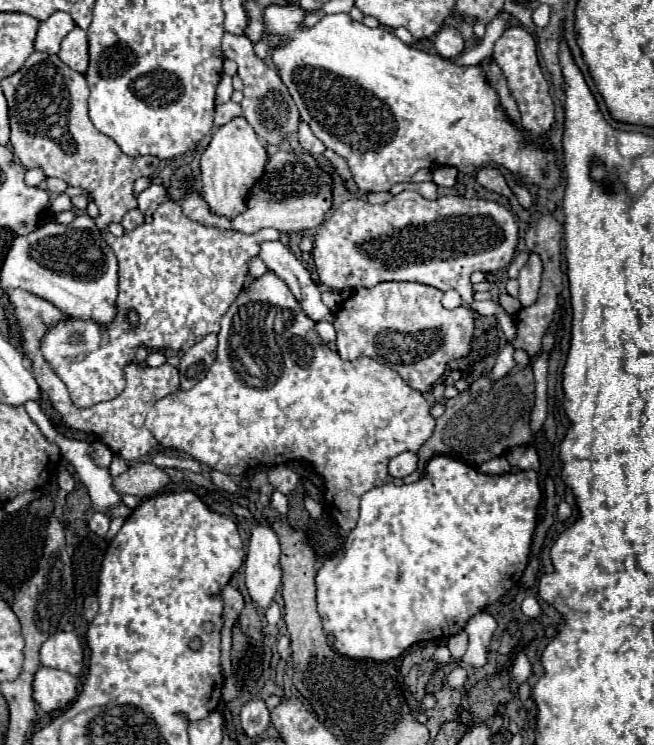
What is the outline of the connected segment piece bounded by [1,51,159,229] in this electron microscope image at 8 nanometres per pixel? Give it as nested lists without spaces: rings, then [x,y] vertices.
[[[33,51],[17,73],[13,73],[11,77],[5,77],[1,81],[1,89],[9,103],[9,123],[11,123],[11,141],[9,143],[23,167],[27,167],[27,169],[39,167],[39,169],[43,169],[45,177],[59,177],[67,185],[85,189],[93,197],[95,205],[99,207],[99,217],[95,219],[95,225],[99,229],[107,229],[107,225],[111,221],[119,223],[121,217],[129,209],[137,207],[133,183],[139,177],[153,175],[159,167],[159,159],[157,157],[129,157],[119,149],[119,145],[111,137],[99,133],[93,127],[93,123],[87,115],[89,87],[87,87],[85,75],[67,67],[57,55]]]

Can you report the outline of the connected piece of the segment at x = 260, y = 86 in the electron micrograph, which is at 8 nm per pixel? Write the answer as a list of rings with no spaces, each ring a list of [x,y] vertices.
[[[225,33],[223,35],[223,43],[221,43],[223,55],[227,59],[233,59],[237,63],[237,75],[243,81],[243,95],[245,99],[241,101],[243,107],[243,117],[247,119],[247,123],[255,129],[255,133],[259,135],[261,141],[271,143],[271,145],[279,145],[289,133],[297,131],[299,125],[299,111],[295,101],[291,99],[287,87],[283,85],[281,77],[277,75],[277,71],[273,67],[269,67],[263,59],[259,59],[253,51],[253,43],[247,37],[239,37],[239,35],[231,35]]]

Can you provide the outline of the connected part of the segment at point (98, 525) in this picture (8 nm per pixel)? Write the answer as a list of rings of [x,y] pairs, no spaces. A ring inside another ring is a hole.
[[[93,513],[91,521],[89,521],[89,529],[93,533],[97,533],[99,537],[105,537],[107,529],[109,529],[109,517],[103,515],[103,513]]]

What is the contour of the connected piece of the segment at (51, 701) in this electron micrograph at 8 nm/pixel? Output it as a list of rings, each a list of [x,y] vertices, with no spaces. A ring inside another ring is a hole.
[[[41,667],[35,673],[33,699],[45,713],[67,709],[77,697],[77,687],[79,687],[77,677],[59,669]]]

